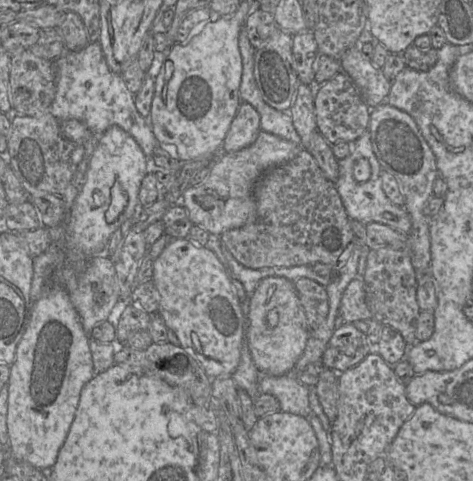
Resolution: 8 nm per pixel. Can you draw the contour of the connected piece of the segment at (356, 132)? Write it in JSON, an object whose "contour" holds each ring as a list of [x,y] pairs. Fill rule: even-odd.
{"contour":[[[343,71],[332,79],[315,87],[315,116],[317,131],[331,144],[339,141],[353,143],[369,127],[370,108],[364,101],[352,79]]]}

